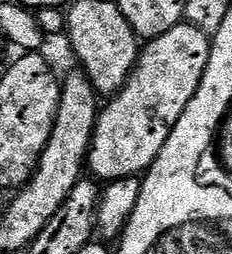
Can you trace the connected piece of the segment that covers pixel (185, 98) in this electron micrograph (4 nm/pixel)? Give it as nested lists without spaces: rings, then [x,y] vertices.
[[[179,24],[141,47],[130,79],[107,101],[107,106],[105,103],[101,107],[88,159],[89,173],[91,170],[95,179],[109,184],[118,178],[145,175],[200,88],[211,41],[211,35],[197,26]]]

